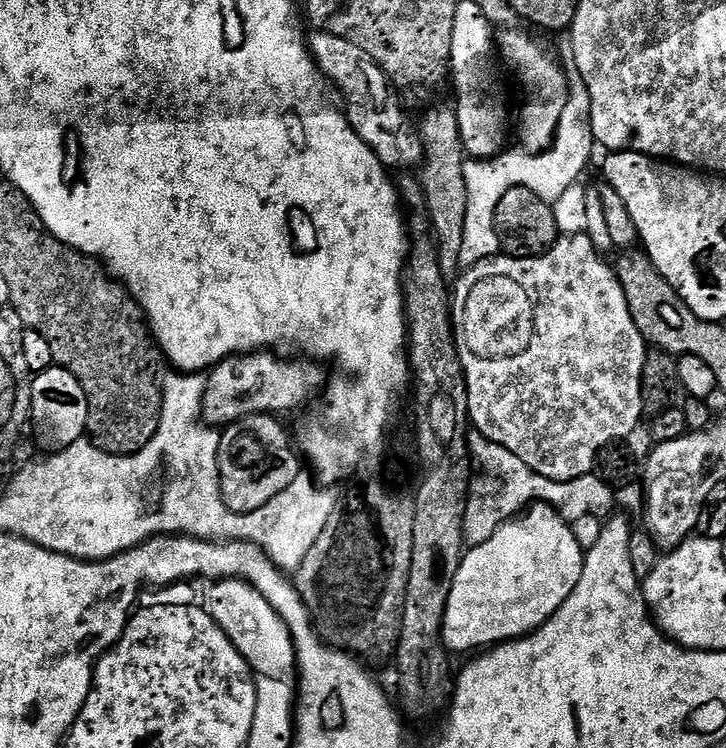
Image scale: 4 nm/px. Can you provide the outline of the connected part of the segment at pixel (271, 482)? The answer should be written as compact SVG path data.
M272 414L247 416L239 420L237 424L227 425L223 429L220 438L220 489L222 498L231 512L253 512L266 502L278 498L290 482L294 482L302 474L302 456L294 443L293 437L284 429L283 419Z

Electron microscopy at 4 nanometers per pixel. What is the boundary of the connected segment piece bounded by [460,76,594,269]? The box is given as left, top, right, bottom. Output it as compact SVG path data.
M572 76L568 81L568 97L566 98L566 110L562 110L562 122L556 131L556 139L553 140L551 148L544 152L525 152L523 148L513 147L513 152L509 150L501 151L500 155L493 156L487 160L477 160L468 158L464 161L464 173L466 174L466 190L468 191L468 205L466 206L466 238L462 238L462 258L461 265L465 269L473 268L476 264L484 260L490 260L501 251L498 230L496 229L496 211L498 202L510 190L515 188L529 188L538 198L542 198L548 204L554 203L560 195L570 186L581 183L580 175L584 172L584 167L592 160L592 107L590 106L590 90L586 82L582 82L582 76Z

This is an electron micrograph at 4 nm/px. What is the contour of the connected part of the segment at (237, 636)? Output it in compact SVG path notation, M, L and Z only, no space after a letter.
M220 578L212 589L206 592L206 607L218 626L228 635L230 642L246 658L253 673L268 675L270 678L287 681L292 672L297 671L296 644L292 641L292 631L278 618L274 606L250 587L247 580L239 578Z

